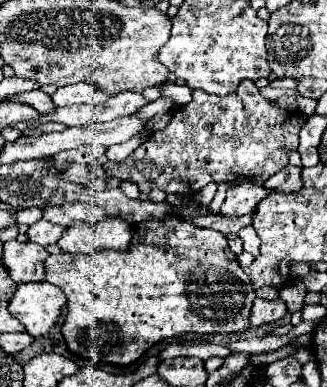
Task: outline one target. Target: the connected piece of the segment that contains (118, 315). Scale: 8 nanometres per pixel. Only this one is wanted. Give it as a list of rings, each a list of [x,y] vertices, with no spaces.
[[[168,216],[164,220],[150,220],[150,222],[140,222],[134,226],[134,238],[132,238],[132,246],[128,252],[116,252],[116,250],[100,250],[96,254],[58,254],[58,256],[48,256],[46,258],[46,280],[54,286],[58,286],[64,294],[66,294],[66,318],[62,324],[62,336],[68,344],[68,350],[76,356],[82,358],[92,358],[92,360],[102,360],[108,364],[116,364],[116,366],[128,366],[132,362],[136,362],[146,350],[150,350],[154,344],[178,336],[178,334],[186,334],[186,332],[196,332],[196,334],[230,334],[230,332],[246,332],[250,328],[250,308],[252,302],[256,298],[252,284],[248,282],[248,276],[242,272],[236,254],[228,248],[228,240],[210,228],[196,228],[194,224],[190,224],[188,220],[180,220],[176,216]]]

